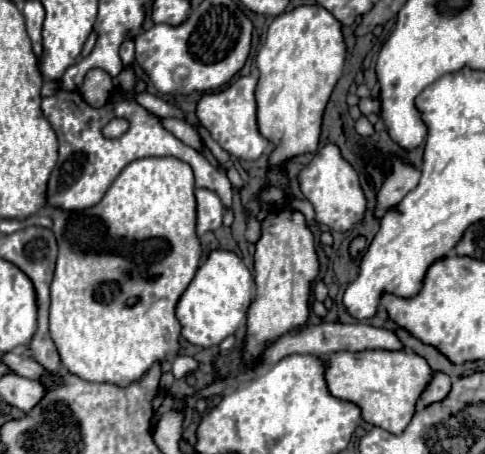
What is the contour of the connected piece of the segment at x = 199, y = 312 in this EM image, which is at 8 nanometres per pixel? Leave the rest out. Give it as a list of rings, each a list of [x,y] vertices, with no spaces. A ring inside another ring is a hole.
[[[211,251],[177,305],[177,319],[183,327],[183,339],[199,347],[221,345],[223,339],[233,335],[239,325],[245,323],[251,301],[253,275],[243,265],[243,261],[231,251]]]

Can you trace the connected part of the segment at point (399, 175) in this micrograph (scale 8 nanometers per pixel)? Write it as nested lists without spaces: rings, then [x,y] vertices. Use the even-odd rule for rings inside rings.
[[[395,163],[393,173],[387,177],[387,183],[379,189],[377,195],[377,217],[383,217],[387,213],[387,207],[395,207],[411,187],[419,181],[419,171],[407,163]]]

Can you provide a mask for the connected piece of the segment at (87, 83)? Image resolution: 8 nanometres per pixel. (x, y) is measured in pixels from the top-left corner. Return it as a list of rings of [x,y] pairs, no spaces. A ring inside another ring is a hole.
[[[91,69],[85,76],[80,93],[87,103],[102,107],[114,91],[112,77],[103,69]]]

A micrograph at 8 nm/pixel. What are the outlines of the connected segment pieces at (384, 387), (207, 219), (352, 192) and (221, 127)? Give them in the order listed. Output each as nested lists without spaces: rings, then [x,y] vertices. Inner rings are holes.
[[[339,351],[327,359],[329,391],[343,401],[359,405],[367,423],[395,435],[401,435],[409,425],[431,377],[433,369],[427,367],[427,361],[411,351],[363,351],[363,355]]]
[[[197,189],[197,233],[203,235],[205,231],[215,231],[223,223],[223,203],[219,195],[211,189]]]
[[[327,145],[315,153],[315,157],[299,171],[299,189],[303,197],[315,209],[315,221],[327,225],[331,231],[345,233],[363,221],[367,199],[361,191],[357,171],[343,159],[341,153],[327,153]]]
[[[253,75],[240,76],[233,85],[219,93],[207,93],[201,97],[197,105],[199,121],[209,129],[211,137],[233,157],[255,161],[263,155],[269,141],[259,133],[257,127],[257,101],[255,101],[255,87],[258,78]]]

